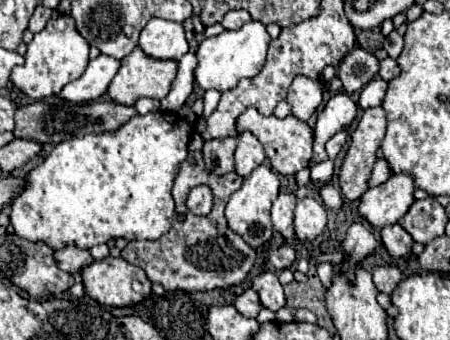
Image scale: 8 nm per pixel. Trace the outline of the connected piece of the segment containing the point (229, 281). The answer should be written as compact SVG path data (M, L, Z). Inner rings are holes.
M191 150L187 160L181 164L181 170L175 178L173 198L175 198L175 218L169 232L165 232L159 240L131 240L123 250L121 258L129 264L141 266L151 282L161 284L165 290L215 290L239 284L247 278L251 266L255 264L255 250L235 234L225 220L225 206L229 196L241 188L243 178L233 174L225 174L221 178L213 178L213 174L205 174L201 166L201 152ZM197 184L205 184L213 190L213 210L209 216L195 216L187 206L185 198L191 188Z

